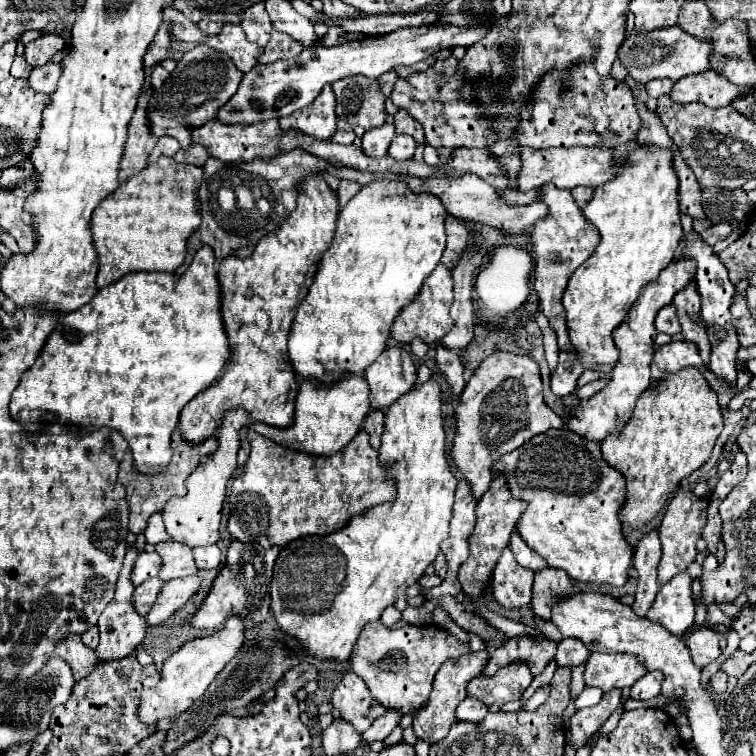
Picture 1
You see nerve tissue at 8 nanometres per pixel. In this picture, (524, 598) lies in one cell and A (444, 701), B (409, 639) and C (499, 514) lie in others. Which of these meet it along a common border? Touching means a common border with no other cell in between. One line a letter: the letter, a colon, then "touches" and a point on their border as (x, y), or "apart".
A: apart
B: apart
C: touches (497, 561)

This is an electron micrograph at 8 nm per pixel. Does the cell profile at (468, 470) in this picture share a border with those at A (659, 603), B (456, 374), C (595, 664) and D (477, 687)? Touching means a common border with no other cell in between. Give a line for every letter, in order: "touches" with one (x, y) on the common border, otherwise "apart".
A: apart
B: touches (464, 386)
C: apart
D: apart

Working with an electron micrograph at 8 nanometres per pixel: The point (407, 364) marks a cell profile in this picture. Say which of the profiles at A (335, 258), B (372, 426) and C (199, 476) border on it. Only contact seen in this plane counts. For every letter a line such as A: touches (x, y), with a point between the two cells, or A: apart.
A: touches (373, 361)
B: touches (376, 410)
C: apart

